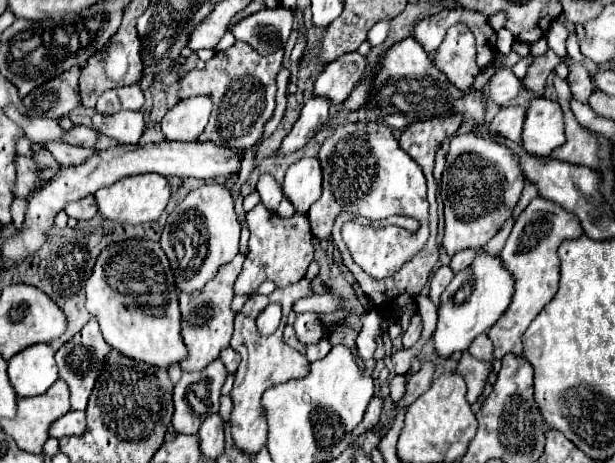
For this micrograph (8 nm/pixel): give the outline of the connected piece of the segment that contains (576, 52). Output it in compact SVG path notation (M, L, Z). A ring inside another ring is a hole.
M572 33L568 36L566 40L566 49L568 55L585 67L589 74L592 74L596 71L597 65L582 55L578 43L577 33Z

